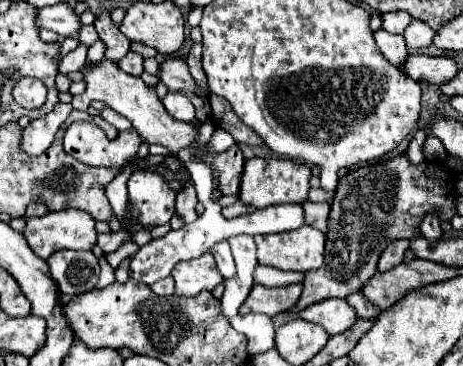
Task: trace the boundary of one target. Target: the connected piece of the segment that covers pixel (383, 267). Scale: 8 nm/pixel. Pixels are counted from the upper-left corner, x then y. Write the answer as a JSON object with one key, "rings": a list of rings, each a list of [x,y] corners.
{"rings":[[[398,239],[394,243],[390,243],[390,247],[386,247],[386,251],[382,251],[380,261],[378,261],[378,271],[390,271],[394,267],[398,267],[404,261],[404,253],[410,247],[410,241],[406,239]]]}

